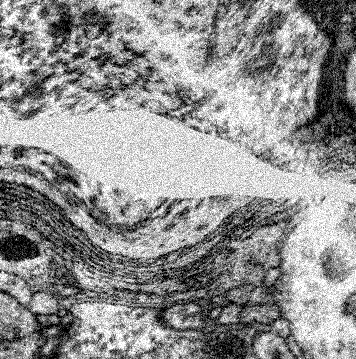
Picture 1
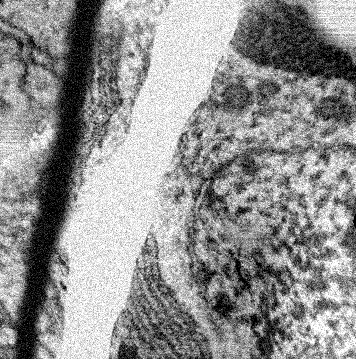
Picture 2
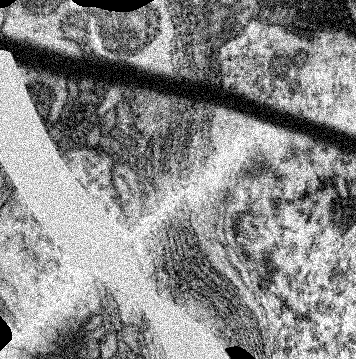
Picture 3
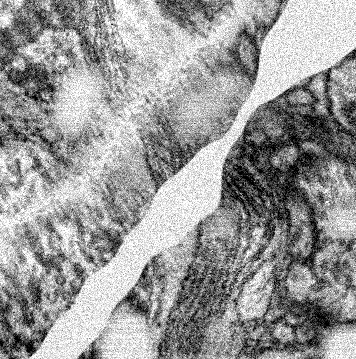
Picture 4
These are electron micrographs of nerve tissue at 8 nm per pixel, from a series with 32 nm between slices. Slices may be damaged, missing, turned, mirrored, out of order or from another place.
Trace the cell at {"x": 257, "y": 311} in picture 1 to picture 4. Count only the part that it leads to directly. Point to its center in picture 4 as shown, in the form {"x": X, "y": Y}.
{"x": 249, "y": 53}

